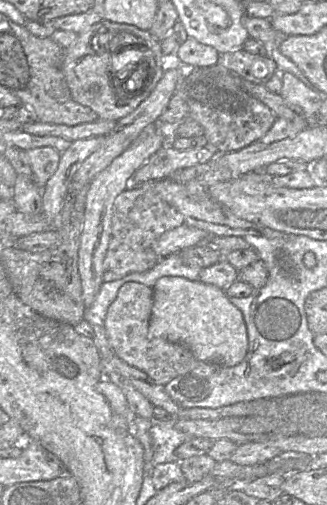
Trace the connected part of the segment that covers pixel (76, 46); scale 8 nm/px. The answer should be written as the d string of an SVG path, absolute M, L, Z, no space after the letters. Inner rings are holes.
M103 20L79 33L75 42L65 50L62 70L71 95L77 103L96 112L98 120L117 122L133 112L144 101L142 98L138 98L138 95L142 92L141 88L136 88L131 92L133 94L135 92L135 96L127 100L128 94L123 93L120 86L118 86L119 84L126 84L131 79L128 70L129 65L124 66L122 70L117 71L113 76L109 76L109 60L120 47L132 44L144 45L142 38L137 34L140 34L140 29L134 25ZM131 31L136 34L131 34ZM101 33L117 33L126 36L110 35L101 39L98 38Z

